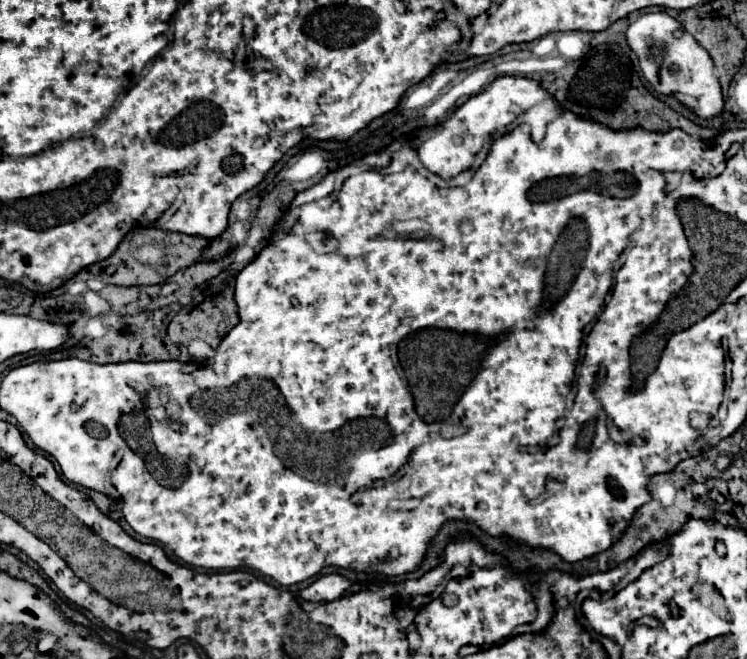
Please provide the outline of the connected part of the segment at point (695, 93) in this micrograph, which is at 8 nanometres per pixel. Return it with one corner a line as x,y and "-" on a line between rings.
663,11
645,13
629,25
627,43
639,59
643,77
655,91
677,97
679,103
689,107
701,119
713,119
723,113
725,103
719,79
715,75
714,62
709,53
695,41
691,33
685,31
685,27
677,19
669,17

